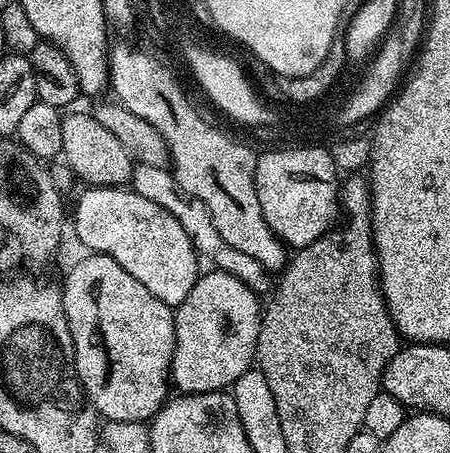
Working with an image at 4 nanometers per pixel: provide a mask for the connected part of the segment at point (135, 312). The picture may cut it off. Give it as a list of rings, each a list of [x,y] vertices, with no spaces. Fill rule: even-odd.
[[[88,253],[85,256],[85,259],[78,260],[69,269],[68,276],[65,277],[64,283],[62,282],[60,293],[66,313],[66,321],[70,325],[70,333],[76,350],[76,375],[80,378],[80,386],[84,388],[87,402],[96,406],[97,416],[104,418],[105,415],[105,420],[113,423],[144,423],[151,420],[152,416],[164,406],[170,395],[170,372],[172,370],[172,358],[174,357],[174,345],[176,344],[176,316],[173,308],[167,307],[162,301],[158,301],[158,297],[154,297],[154,293],[150,293],[150,289],[146,289],[146,285],[142,285],[142,281],[130,277],[130,273],[126,273],[126,269],[122,269],[122,265],[118,265],[118,261],[114,261],[114,257],[95,253]]]

